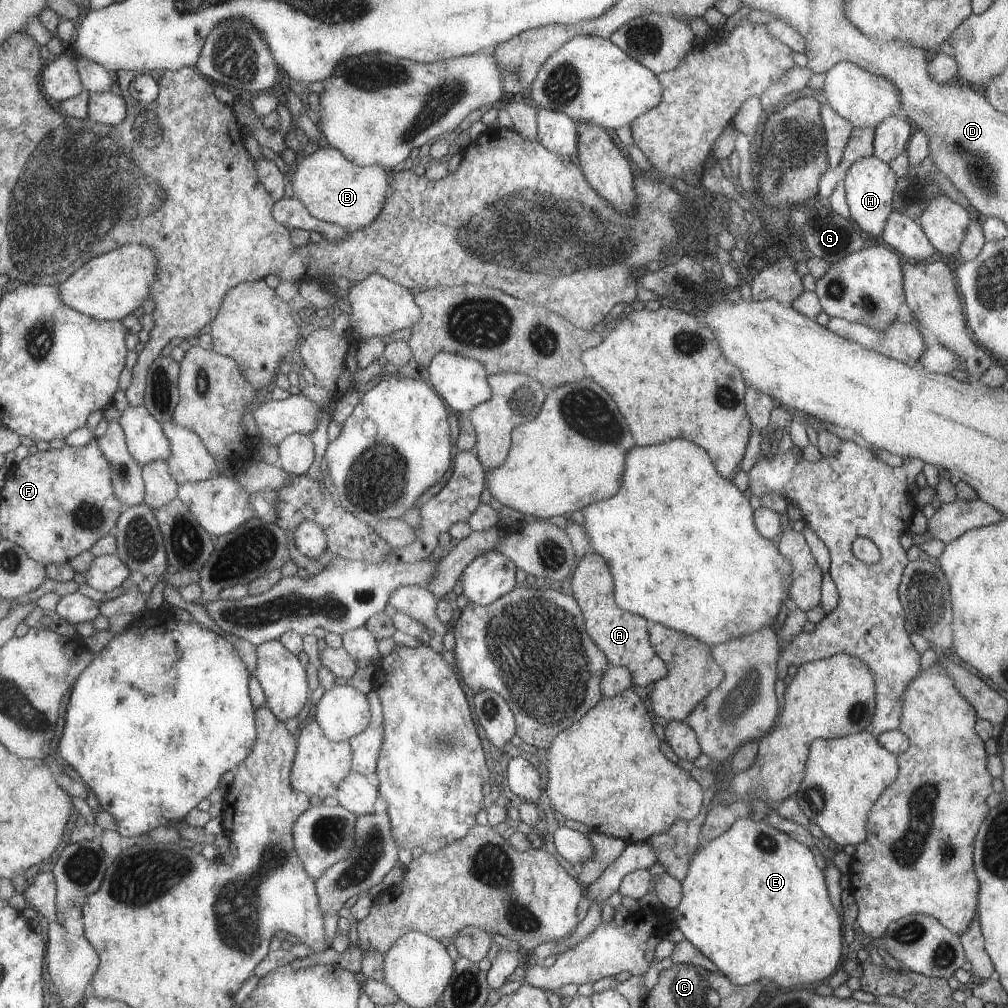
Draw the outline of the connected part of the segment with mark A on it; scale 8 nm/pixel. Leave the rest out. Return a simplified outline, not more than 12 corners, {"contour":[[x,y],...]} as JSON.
{"contour":[[589,552],[571,592],[610,667],[645,687],[668,674],[651,623],[621,611],[607,564]]}

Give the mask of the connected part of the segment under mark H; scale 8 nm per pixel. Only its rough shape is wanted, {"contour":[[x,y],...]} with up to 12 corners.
{"contour":[[873,155],[845,172],[850,218],[871,237],[892,213],[898,177]]}

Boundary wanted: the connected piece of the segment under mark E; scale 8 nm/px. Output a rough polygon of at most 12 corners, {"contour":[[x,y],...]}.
{"contour":[[739,818],[674,924],[729,982],[819,984],[841,920],[813,854]]}

